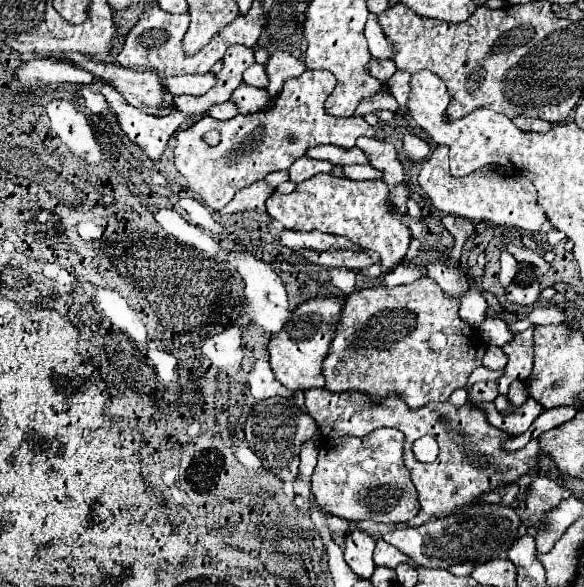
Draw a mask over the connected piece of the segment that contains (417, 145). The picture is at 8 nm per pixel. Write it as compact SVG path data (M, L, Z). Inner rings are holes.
M405 134L403 138L403 152L407 154L407 158L411 162L423 162L429 154L429 144L425 140L421 140L419 136L413 134Z

